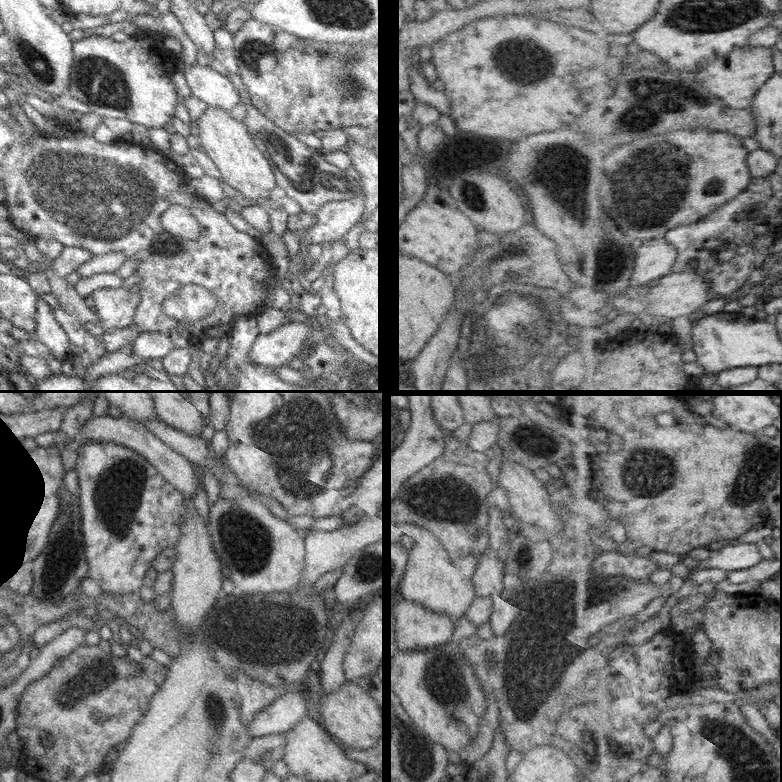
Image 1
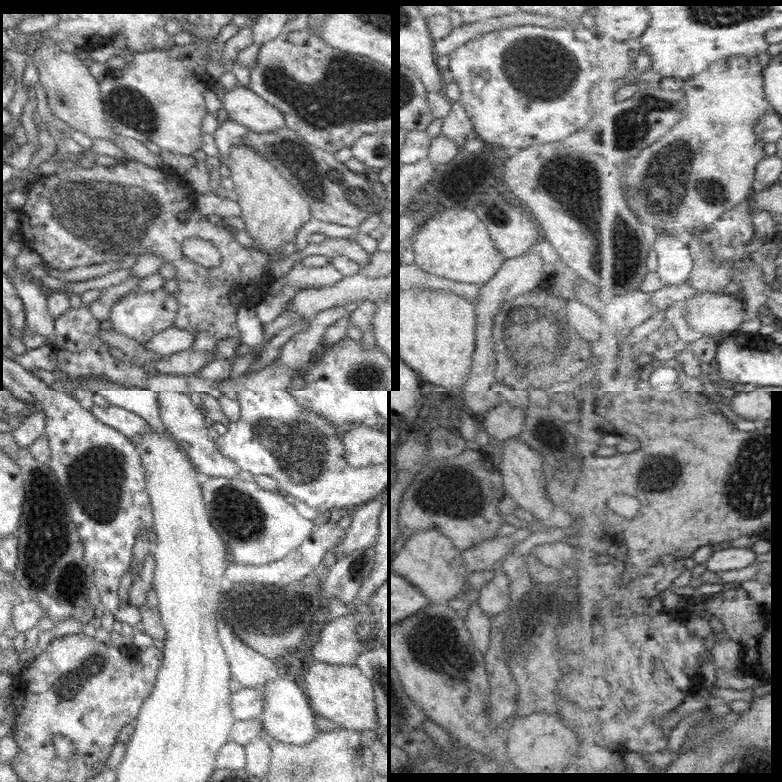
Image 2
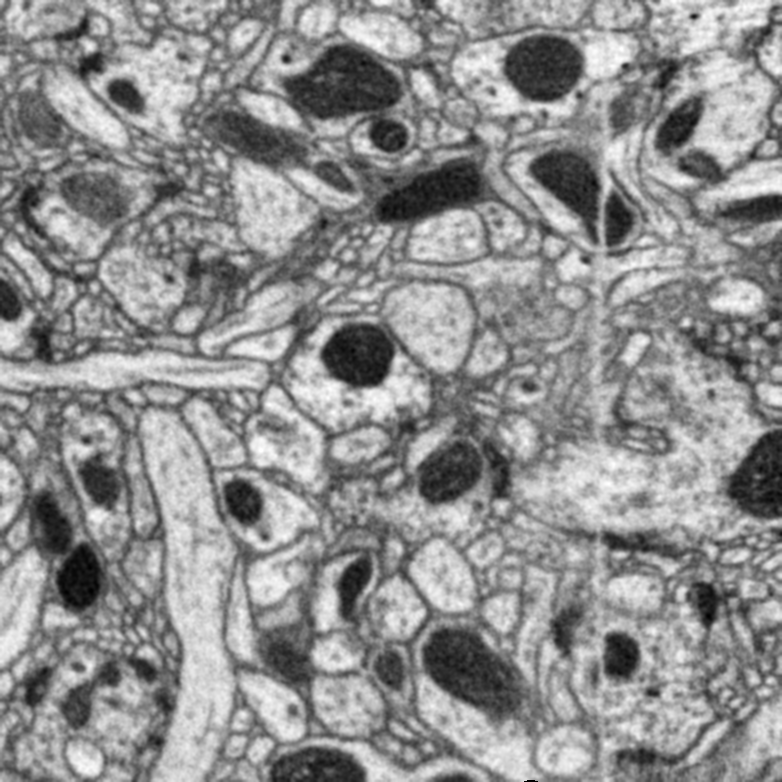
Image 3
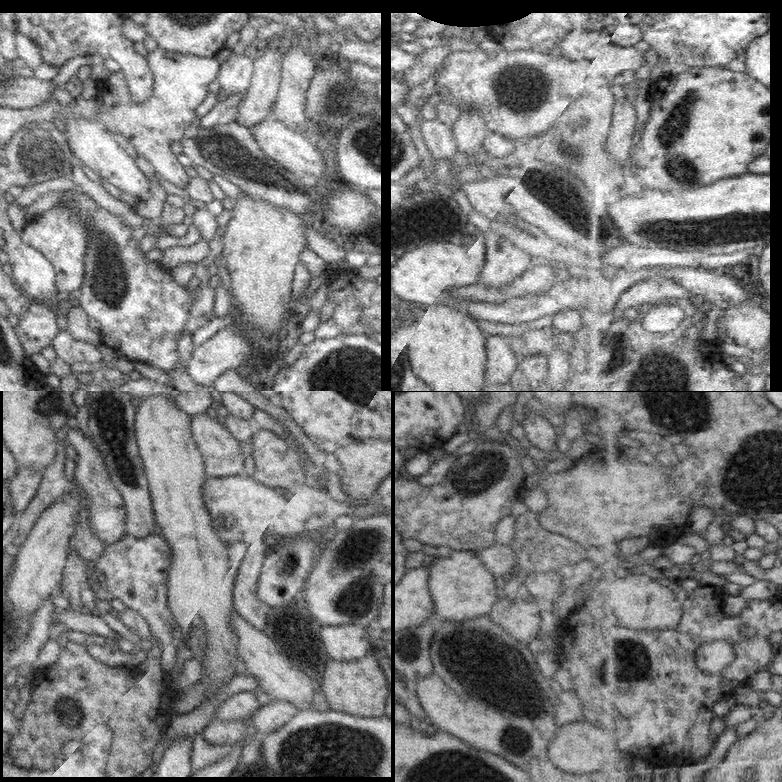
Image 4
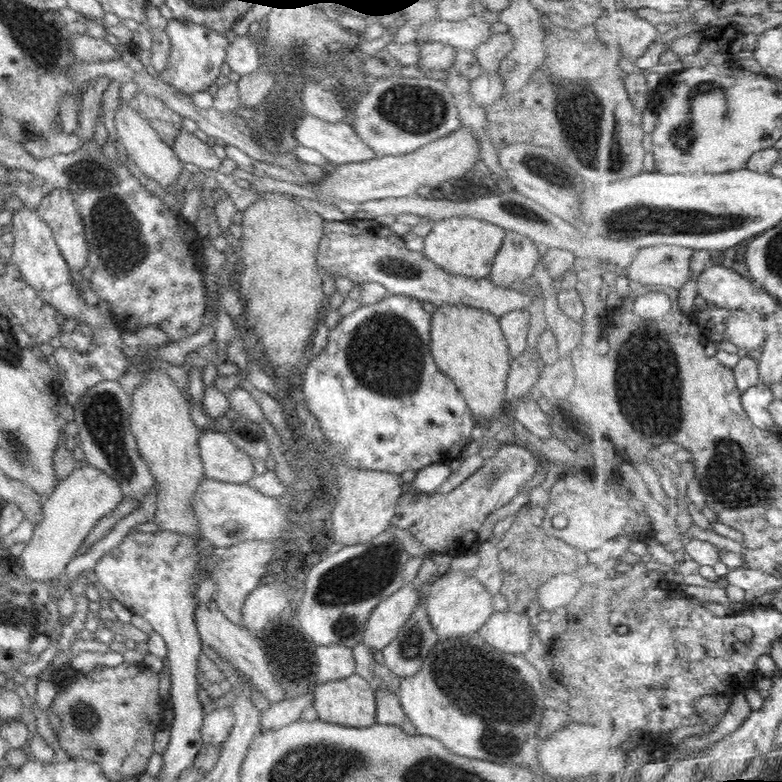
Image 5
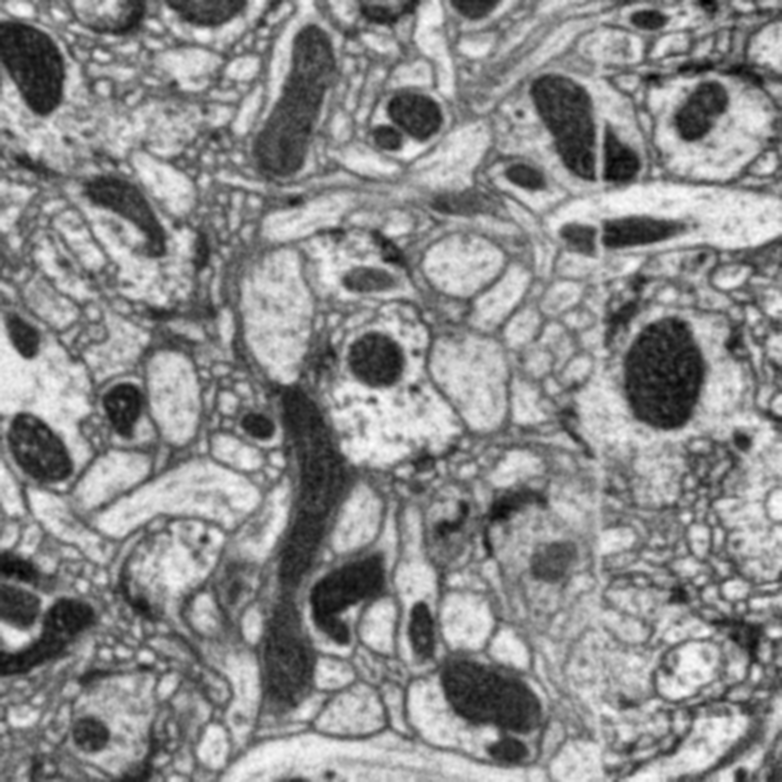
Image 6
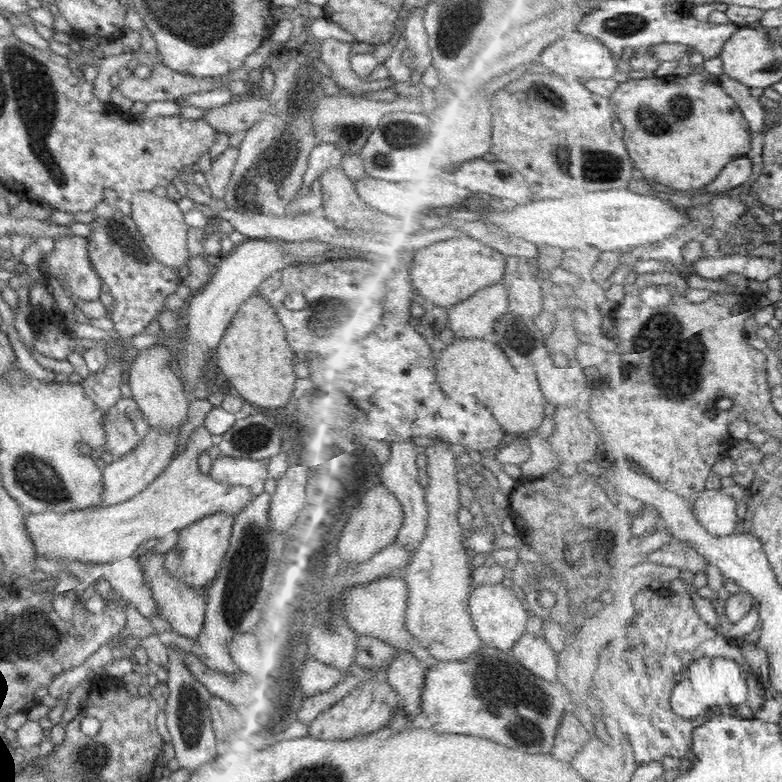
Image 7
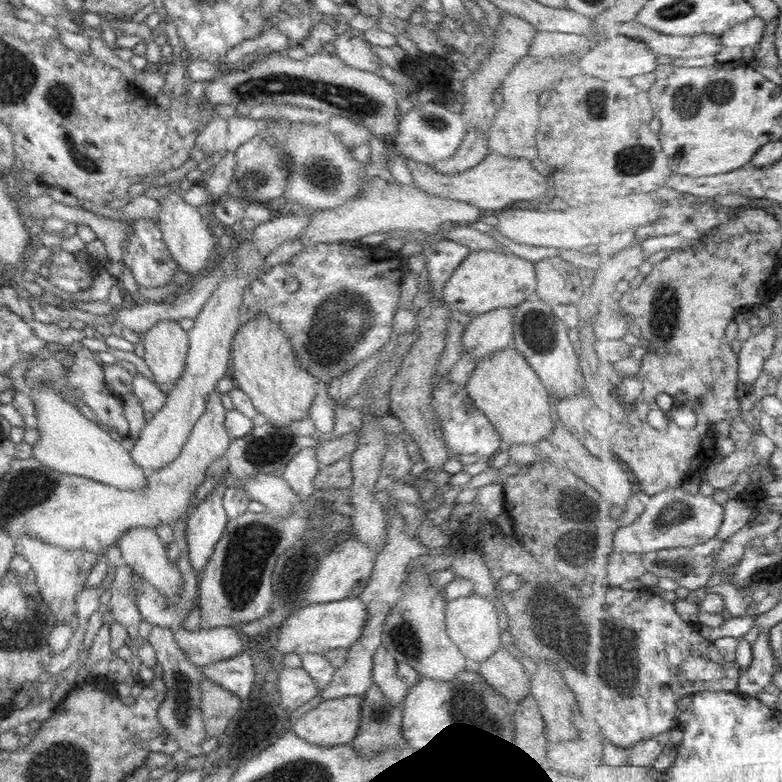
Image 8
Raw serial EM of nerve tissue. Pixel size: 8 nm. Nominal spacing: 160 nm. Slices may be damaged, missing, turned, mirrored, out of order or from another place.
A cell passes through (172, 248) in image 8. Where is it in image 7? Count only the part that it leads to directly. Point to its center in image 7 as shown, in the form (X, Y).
(162, 227)

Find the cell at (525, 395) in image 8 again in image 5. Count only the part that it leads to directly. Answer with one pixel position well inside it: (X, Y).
(471, 347)

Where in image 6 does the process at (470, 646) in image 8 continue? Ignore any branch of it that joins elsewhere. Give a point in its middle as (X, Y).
(465, 619)

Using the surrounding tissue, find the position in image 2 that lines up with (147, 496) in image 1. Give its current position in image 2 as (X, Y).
(127, 480)

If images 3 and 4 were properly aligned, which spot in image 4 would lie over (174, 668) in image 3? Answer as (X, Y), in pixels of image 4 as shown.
(182, 646)

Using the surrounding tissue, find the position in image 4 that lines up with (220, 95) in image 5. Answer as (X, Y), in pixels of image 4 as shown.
(208, 124)

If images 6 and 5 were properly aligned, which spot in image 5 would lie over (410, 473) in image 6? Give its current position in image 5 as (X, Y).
(425, 476)

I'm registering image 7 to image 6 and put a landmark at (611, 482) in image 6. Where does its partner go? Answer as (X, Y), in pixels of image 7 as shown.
(633, 473)

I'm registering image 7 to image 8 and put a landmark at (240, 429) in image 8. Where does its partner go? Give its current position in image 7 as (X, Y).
(229, 424)

